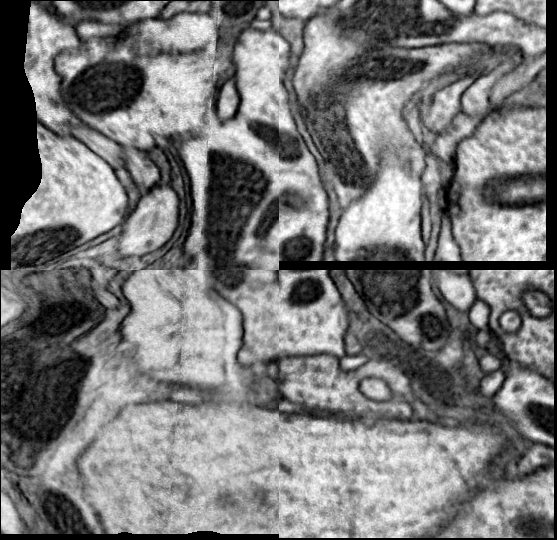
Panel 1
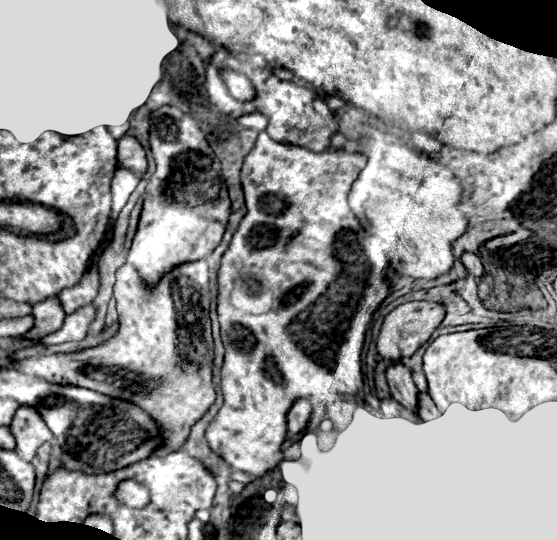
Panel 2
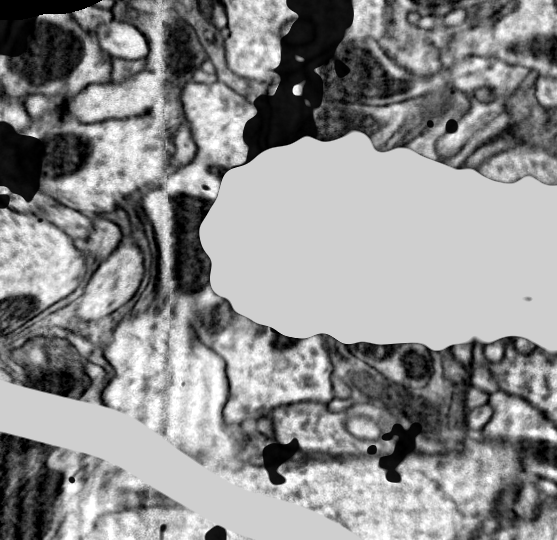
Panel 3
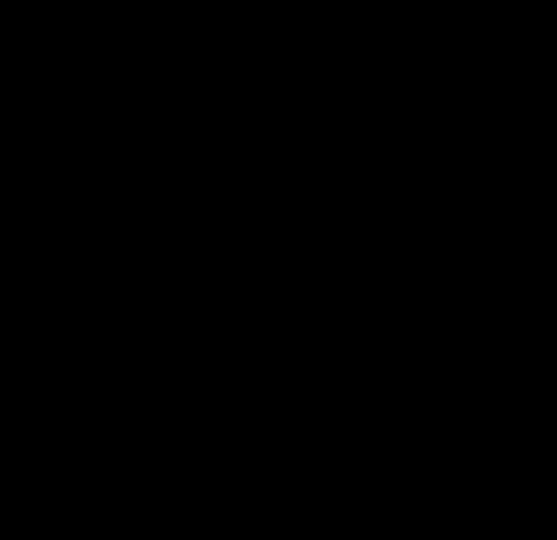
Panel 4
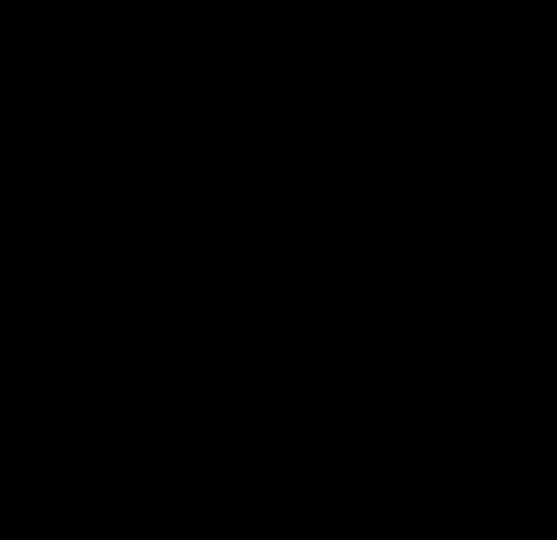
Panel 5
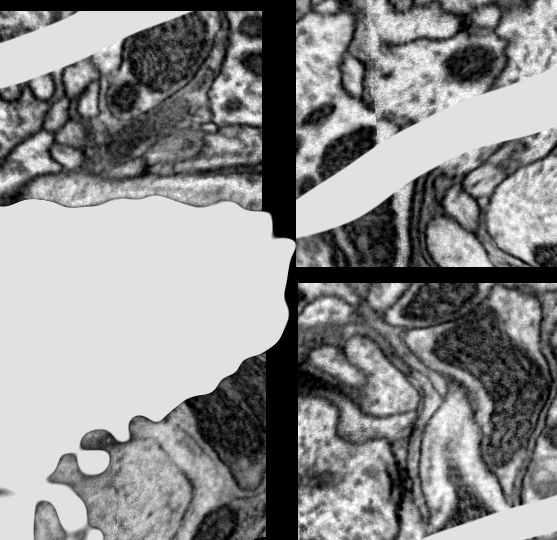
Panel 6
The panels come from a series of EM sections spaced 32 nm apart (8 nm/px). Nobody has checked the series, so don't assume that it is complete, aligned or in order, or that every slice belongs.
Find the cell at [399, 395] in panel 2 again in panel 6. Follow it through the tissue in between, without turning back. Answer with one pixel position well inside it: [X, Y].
[456, 204]

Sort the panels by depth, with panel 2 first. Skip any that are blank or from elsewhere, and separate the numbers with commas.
2, 1, 3, 6

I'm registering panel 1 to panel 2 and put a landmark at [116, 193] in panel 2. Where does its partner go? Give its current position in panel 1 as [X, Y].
[451, 242]

